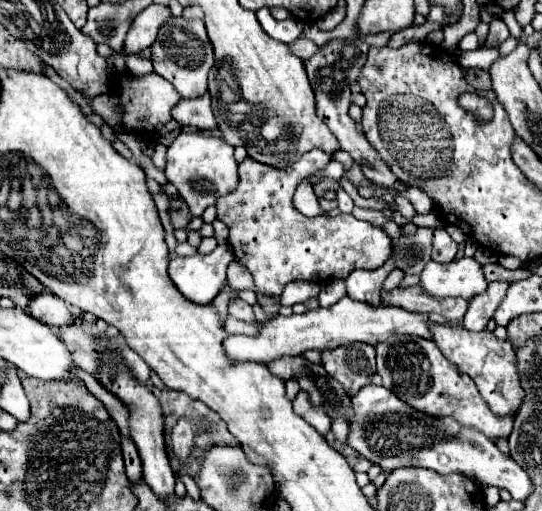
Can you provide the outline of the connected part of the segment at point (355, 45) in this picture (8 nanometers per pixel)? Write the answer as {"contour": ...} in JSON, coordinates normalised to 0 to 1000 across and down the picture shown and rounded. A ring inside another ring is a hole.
{"contour":[[[661,70],[613,74],[598,90],[590,90],[579,110],[572,110],[568,117],[561,117],[561,133],[568,141],[568,157],[572,157],[576,176],[583,184],[587,227],[605,239],[605,250],[624,270],[631,294],[638,294],[653,309],[653,317],[668,329],[668,341],[675,344],[675,352],[683,352],[683,356],[694,352],[708,368],[749,376],[753,364],[745,364],[745,356],[738,356],[716,333],[716,325],[708,325],[708,317],[701,313],[701,305],[694,301],[694,294],[686,294],[686,286],[679,282],[679,274],[657,258],[657,243],[642,227],[642,211],[646,211],[646,168],[642,164],[649,164],[661,153],[661,145],[664,145],[672,121],[675,121],[675,106],[679,106],[679,90]]]}

